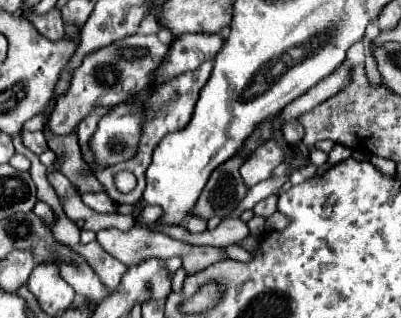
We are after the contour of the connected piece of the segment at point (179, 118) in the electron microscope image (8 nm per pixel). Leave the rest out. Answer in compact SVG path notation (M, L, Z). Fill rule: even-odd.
M204 61L198 69L194 71L186 71L182 75L178 75L174 81L168 81L164 85L158 85L154 89L154 93L150 95L150 101L146 103L146 109L144 109L144 117L146 117L146 125L142 127L142 145L138 149L138 155L134 159L130 159L128 163L122 163L122 165L114 165L110 169L104 169L102 173L96 173L96 179L106 187L106 193L116 201L116 203L136 203L138 199L142 199L142 189L144 189L144 171L148 169L150 165L150 159L152 159L152 151L154 147L162 141L162 137L170 131L178 131L182 127L186 127L186 123L190 121L192 117L192 111L194 111L194 105L198 101L198 91L206 85L208 77L210 77L210 71L212 71L212 61ZM118 171L132 171L136 175L136 187L130 191L130 193L120 193L114 185L114 175Z

